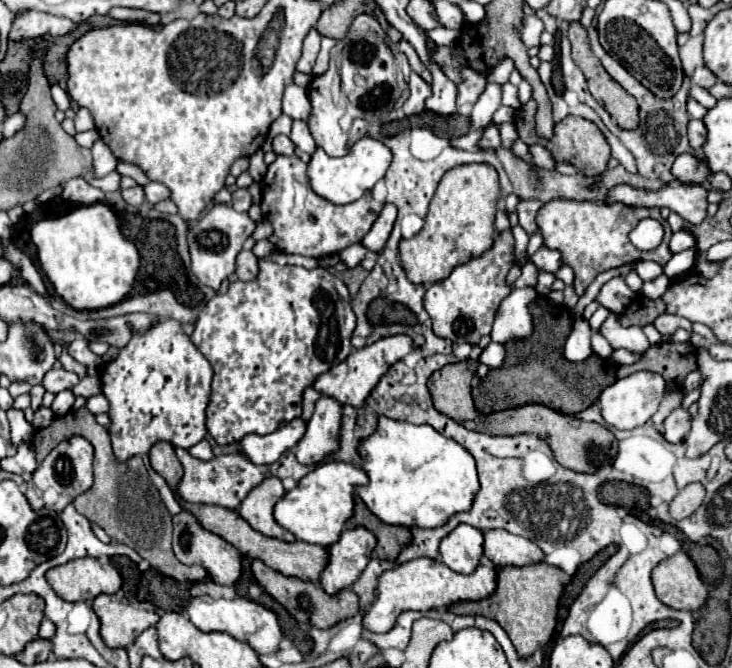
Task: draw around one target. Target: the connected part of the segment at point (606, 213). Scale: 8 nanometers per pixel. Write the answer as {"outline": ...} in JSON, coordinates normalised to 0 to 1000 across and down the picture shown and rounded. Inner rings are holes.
{"outline":[[[755,298],[745,304],[734,316],[734,337],[745,358],[745,370],[761,373],[766,379],[769,394],[775,394],[786,406],[786,436],[788,442],[796,442],[802,427],[824,406],[848,400],[854,394],[889,388],[900,397],[908,397],[919,379],[914,376],[914,358],[917,343],[914,334],[903,325],[898,313],[862,313],[857,307],[824,307],[824,304],[807,304],[807,301],[775,301],[775,298]],[[876,328],[898,328],[906,337],[906,361],[900,370],[895,370],[889,379],[876,379],[865,370],[859,361],[859,349],[870,340]]]}

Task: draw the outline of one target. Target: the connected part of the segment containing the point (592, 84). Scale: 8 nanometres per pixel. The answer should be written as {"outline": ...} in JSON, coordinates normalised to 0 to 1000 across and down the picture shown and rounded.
{"outline":[[[780,34],[777,61],[780,61],[780,70],[783,70],[783,91],[796,106],[796,112],[799,112],[799,118],[805,124],[805,136],[816,148],[816,154],[821,154],[832,166],[832,172],[843,181],[843,187],[848,193],[859,193],[859,196],[870,193],[873,190],[873,157],[870,157],[867,145],[862,145],[843,121],[835,121],[835,115],[829,115],[829,106],[824,103],[824,97],[818,97],[818,88],[807,79],[802,43],[794,34]]]}

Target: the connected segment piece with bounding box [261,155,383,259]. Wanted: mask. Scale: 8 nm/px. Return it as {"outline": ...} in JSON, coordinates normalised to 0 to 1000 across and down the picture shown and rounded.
{"outline":[[[378,232],[378,238],[367,247],[359,265],[359,295],[357,295],[359,325],[370,334],[373,352],[367,361],[384,379],[414,382],[436,388],[441,382],[455,382],[490,364],[501,343],[518,325],[518,313],[523,304],[512,301],[507,286],[501,286],[493,298],[474,307],[455,307],[452,301],[428,289],[419,271],[419,244],[414,244],[406,232]]]}

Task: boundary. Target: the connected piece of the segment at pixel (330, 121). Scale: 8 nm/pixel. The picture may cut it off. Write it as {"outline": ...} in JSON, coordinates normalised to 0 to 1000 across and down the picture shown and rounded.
{"outline":[[[471,57],[462,60],[452,73],[447,109],[428,115],[419,130],[419,142],[425,151],[425,172],[419,178],[422,196],[425,196],[433,220],[439,220],[452,235],[469,235],[477,229],[477,214],[474,214],[477,202],[471,196],[480,190],[480,184],[485,178],[496,178],[496,175],[490,175],[490,160],[480,157],[463,133],[463,79],[469,79],[469,73],[474,73],[474,58]]]}

